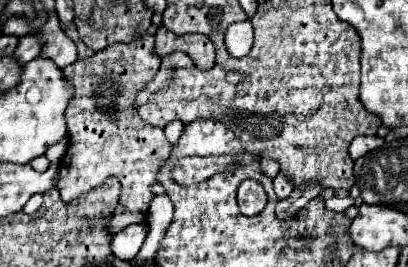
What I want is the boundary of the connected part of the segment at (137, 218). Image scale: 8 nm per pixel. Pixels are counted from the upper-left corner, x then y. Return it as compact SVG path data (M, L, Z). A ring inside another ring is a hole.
M146 33L132 43L114 43L112 47L106 47L92 57L78 59L64 69L76 95L68 105L66 119L70 145L58 165L56 189L60 191L62 201L70 203L74 197L84 195L88 187L94 187L94 183L114 175L120 181L122 191L116 211L106 225L110 235L132 223L146 221L148 205L152 201L150 185L156 183L156 167L170 155L172 145L168 143L164 129L146 123L134 109L136 93L156 77L160 63L162 57L154 51L154 35Z

